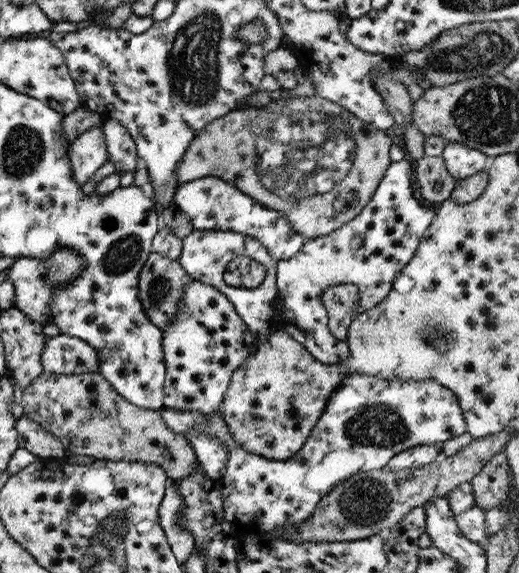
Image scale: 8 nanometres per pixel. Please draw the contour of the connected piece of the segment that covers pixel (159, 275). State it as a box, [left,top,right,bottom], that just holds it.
[138,252,192,329]

